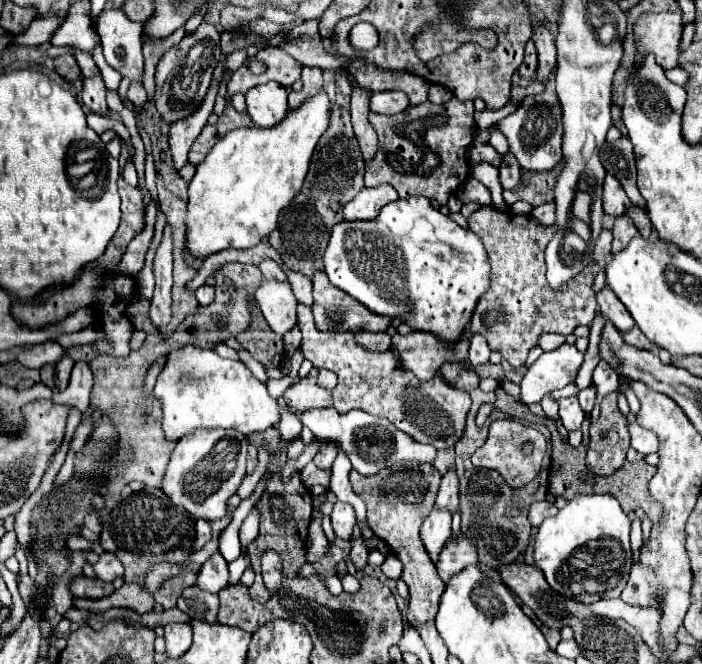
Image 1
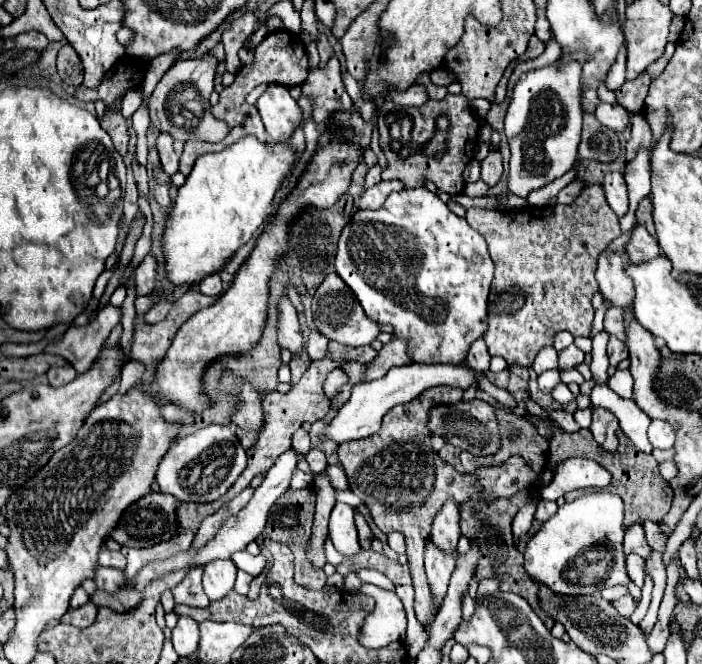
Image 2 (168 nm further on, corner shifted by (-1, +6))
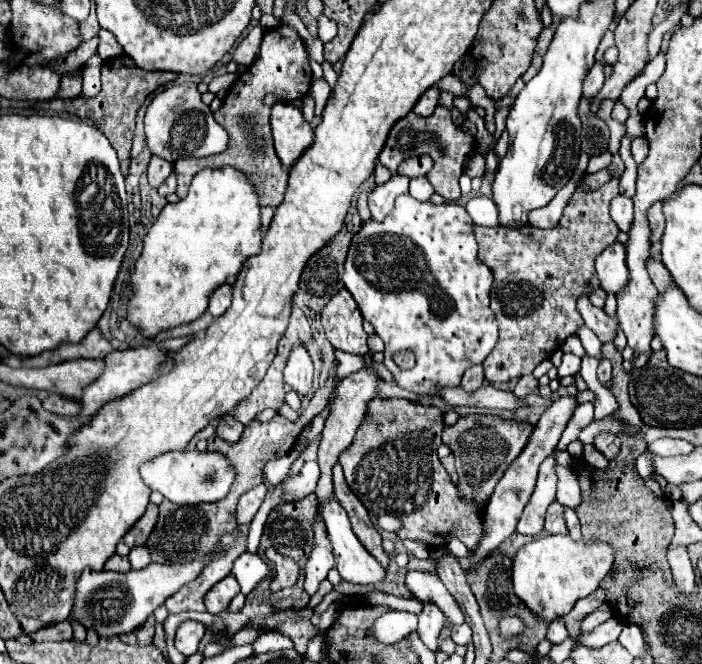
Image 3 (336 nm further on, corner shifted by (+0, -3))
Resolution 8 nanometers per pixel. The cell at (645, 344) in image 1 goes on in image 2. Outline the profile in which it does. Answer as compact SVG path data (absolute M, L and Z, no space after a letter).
M610 306L610 308L606 310L604 330L606 330L608 334L614 334L618 340L626 342L626 326L624 326L624 310L622 310L622 308Z

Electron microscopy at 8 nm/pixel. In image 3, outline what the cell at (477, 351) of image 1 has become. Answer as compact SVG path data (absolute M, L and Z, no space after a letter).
M473 365L471 369L465 371L463 375L463 381L461 381L461 387L471 393L471 391L477 391L481 385L483 385L485 377L483 377L483 367L481 365Z

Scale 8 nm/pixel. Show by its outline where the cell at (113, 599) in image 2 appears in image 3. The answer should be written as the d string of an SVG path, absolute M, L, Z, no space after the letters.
M151 617L147 621L147 625L143 625L141 629L137 629L137 631L133 631L129 635L123 635L121 639L123 639L123 643L145 647L145 645L151 645L153 643L153 633L155 633L155 619Z

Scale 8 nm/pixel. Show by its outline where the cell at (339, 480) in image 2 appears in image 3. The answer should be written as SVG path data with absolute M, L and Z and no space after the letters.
M337 463L333 467L333 485L335 485L335 497L337 501L343 505L343 509L347 511L349 515L349 521L351 521L351 527L353 527L353 533L359 537L359 541L367 547L367 551L383 565L383 567L389 567L391 563L391 557L389 553L383 549L383 539L379 535L379 531L375 529L375 525L371 523L371 517L369 517L369 511L365 509L365 505L353 495L353 491L347 487L347 481L343 477L343 469L341 465Z

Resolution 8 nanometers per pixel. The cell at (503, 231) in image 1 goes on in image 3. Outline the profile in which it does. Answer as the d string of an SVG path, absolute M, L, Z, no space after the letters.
M620 177L599 191L575 191L555 229L475 227L479 259L493 271L491 309L499 321L499 341L483 361L485 379L503 383L529 375L541 361L549 359L569 335L583 325L575 303L579 295L599 287L595 257L617 241L619 227L609 217L609 203L619 193Z

